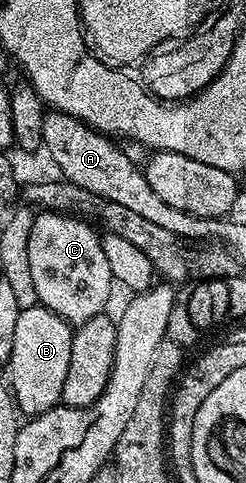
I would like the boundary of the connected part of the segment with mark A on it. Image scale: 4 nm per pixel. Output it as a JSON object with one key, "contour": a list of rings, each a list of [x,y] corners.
{"contour":[[[49,110],[42,122],[42,147],[48,150],[62,179],[97,194],[111,202],[128,207],[146,220],[178,237],[193,242],[204,241],[203,232],[211,232],[211,217],[200,217],[179,210],[162,201],[149,185],[146,173],[115,144],[108,135],[82,123],[75,116]]]}

